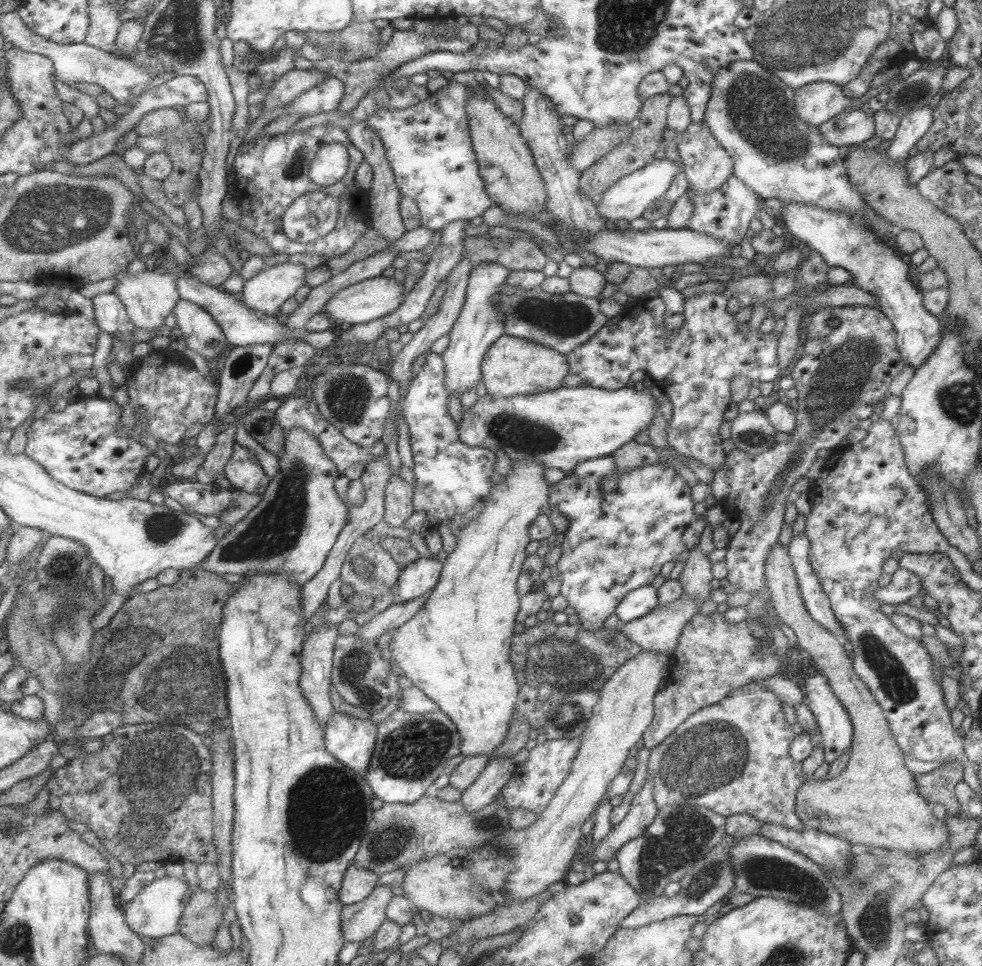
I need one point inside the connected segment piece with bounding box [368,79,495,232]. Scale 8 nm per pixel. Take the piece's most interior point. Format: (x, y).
(431, 146)

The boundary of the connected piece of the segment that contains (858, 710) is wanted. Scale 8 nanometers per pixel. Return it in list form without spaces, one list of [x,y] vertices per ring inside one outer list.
[[[776,542],[770,548],[766,560],[766,584],[771,593],[771,602],[779,619],[792,628],[798,640],[798,648],[808,656],[828,682],[830,689],[842,707],[848,712],[853,725],[853,742],[849,754],[849,764],[838,776],[828,780],[811,778],[798,788],[796,796],[796,815],[802,820],[806,828],[828,832],[858,846],[876,846],[896,852],[917,852],[928,854],[940,850],[948,842],[949,829],[945,820],[938,820],[933,814],[933,807],[918,793],[914,773],[905,764],[905,754],[899,748],[885,718],[884,710],[874,699],[866,684],[856,675],[853,669],[853,658],[844,649],[844,645],[834,636],[826,626],[814,620],[802,600],[798,578],[788,554],[788,547],[782,542]]]

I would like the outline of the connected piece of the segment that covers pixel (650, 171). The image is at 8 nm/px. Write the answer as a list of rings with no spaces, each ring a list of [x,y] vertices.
[[[668,158],[654,159],[650,163],[646,163],[644,167],[636,170],[636,172],[620,177],[616,183],[596,200],[597,212],[605,221],[616,223],[627,220],[632,223],[632,220],[641,218],[642,214],[649,208],[649,205],[657,198],[667,194],[672,179],[678,171],[684,171],[685,165],[682,162],[672,162]]]

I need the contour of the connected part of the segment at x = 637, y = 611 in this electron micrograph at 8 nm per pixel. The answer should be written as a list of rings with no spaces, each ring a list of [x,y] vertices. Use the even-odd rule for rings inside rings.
[[[646,585],[630,591],[615,611],[622,623],[646,616],[658,606],[658,589]]]

